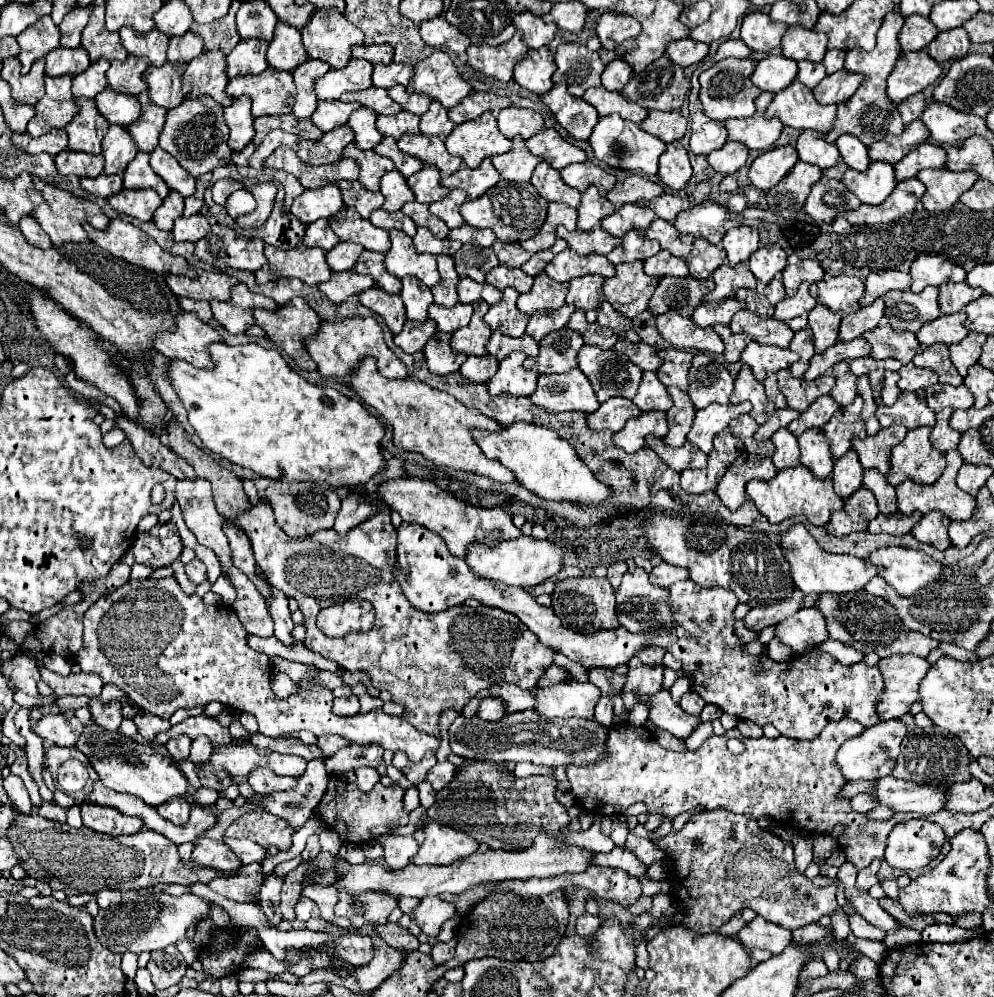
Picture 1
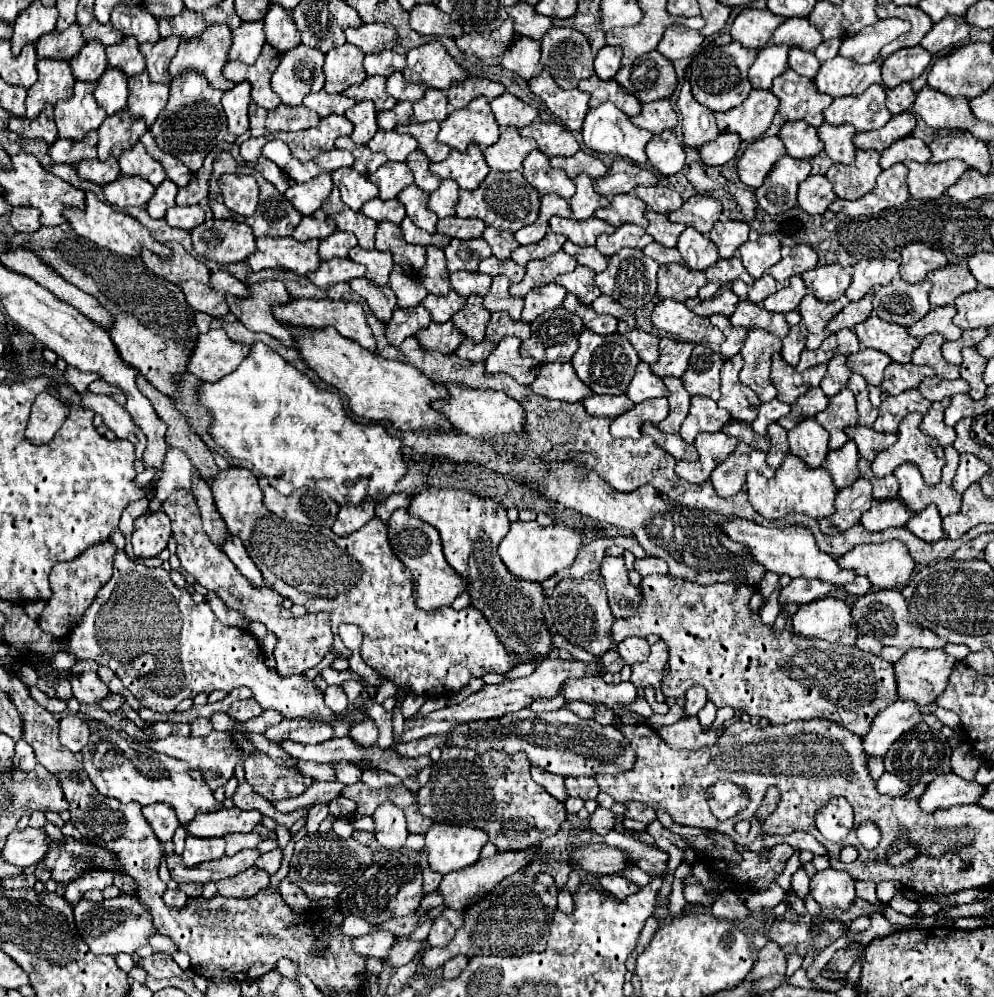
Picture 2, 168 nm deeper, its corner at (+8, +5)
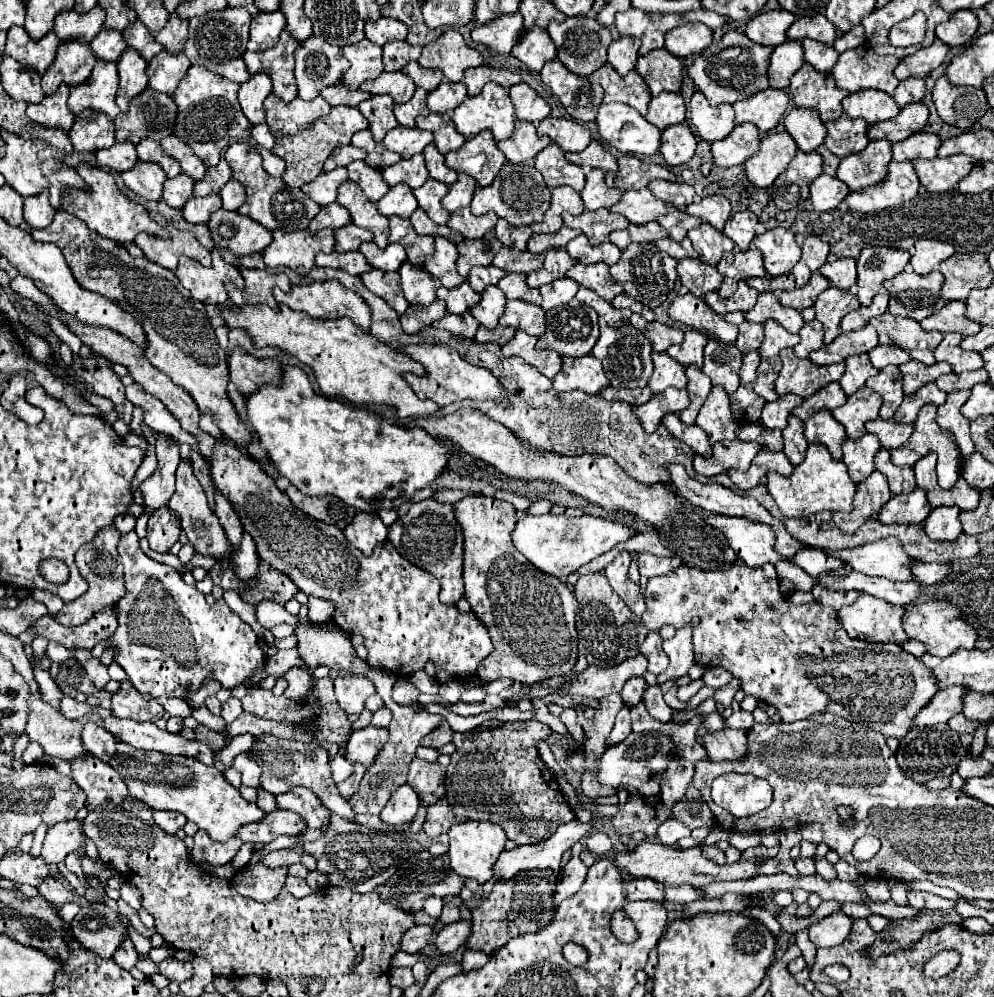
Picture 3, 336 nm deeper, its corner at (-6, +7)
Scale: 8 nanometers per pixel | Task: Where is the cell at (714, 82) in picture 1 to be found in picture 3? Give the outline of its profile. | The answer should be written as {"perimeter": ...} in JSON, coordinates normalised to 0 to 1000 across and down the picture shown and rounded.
{"perimeter":[[[732,31],[724,43],[716,43],[700,57],[700,61],[694,67],[694,77],[698,79],[702,91],[710,95],[714,105],[748,101],[773,87],[771,71],[775,63],[775,53],[775,47],[757,43],[748,33]]]}

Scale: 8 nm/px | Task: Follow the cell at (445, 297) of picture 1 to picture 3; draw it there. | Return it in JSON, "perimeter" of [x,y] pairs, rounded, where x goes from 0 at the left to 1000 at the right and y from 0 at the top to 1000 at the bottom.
{"perimeter":[[[439,238],[439,254],[429,260],[427,270],[435,278],[441,278],[449,290],[457,290],[469,282],[459,272],[459,260],[461,260],[459,246],[453,244],[449,238]]]}

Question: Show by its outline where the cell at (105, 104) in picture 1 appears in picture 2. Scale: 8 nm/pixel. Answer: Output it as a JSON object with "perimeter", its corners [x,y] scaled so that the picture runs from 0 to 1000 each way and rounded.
{"perimeter":[[[109,67],[105,75],[99,79],[99,87],[95,91],[97,103],[105,107],[109,115],[119,113],[121,109],[127,107],[129,101],[129,85],[127,85],[127,75],[125,71],[117,67]]]}

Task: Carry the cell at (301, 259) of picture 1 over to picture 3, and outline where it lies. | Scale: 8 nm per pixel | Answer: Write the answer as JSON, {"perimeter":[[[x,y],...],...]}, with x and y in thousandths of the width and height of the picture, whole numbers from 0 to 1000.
{"perimeter":[[[326,230],[320,236],[312,236],[310,232],[276,232],[276,240],[266,252],[266,264],[270,268],[292,268],[302,276],[310,276],[316,270],[318,254],[334,254],[338,240],[336,232]]]}

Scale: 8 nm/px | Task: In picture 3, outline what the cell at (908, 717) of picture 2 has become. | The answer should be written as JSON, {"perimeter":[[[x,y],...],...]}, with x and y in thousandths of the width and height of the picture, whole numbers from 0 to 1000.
{"perimeter":[[[954,689],[950,693],[944,693],[932,709],[924,713],[920,719],[920,729],[934,729],[942,725],[954,725],[956,719],[968,713],[968,697],[972,697],[972,691],[966,689]]]}

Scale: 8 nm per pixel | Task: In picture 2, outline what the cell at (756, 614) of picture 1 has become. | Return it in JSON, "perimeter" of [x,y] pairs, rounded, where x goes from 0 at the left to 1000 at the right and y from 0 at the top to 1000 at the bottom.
{"perimeter":[[[797,581],[793,589],[787,591],[785,595],[785,603],[789,605],[815,605],[827,599],[833,599],[837,593],[841,591],[841,587],[829,585],[825,581]]]}

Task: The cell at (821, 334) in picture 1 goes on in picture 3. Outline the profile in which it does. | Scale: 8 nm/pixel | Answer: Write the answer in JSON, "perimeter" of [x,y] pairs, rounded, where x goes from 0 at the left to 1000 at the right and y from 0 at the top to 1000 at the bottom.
{"perimeter":[[[833,288],[819,304],[821,320],[829,326],[829,346],[835,346],[845,336],[845,322],[851,314],[865,308],[863,298],[857,292]]]}

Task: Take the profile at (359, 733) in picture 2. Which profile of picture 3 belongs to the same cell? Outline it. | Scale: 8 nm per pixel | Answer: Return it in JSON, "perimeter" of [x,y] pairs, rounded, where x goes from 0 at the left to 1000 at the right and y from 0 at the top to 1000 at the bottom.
{"perimeter":[[[384,709],[384,711],[380,711],[380,713],[376,715],[374,727],[376,727],[376,729],[390,729],[390,727],[392,727],[392,721],[394,721],[394,715],[392,715],[388,709]]]}

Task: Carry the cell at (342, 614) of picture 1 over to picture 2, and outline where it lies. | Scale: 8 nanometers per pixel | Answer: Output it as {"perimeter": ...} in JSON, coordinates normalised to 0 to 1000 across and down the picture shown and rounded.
{"perimeter":[[[175,492],[165,505],[163,505],[165,515],[173,523],[173,537],[179,545],[179,561],[181,567],[185,569],[187,575],[191,575],[203,589],[209,593],[215,593],[229,609],[241,613],[247,621],[262,623],[268,627],[270,633],[274,633],[280,639],[280,645],[276,649],[276,659],[278,659],[278,671],[284,679],[292,677],[302,677],[308,671],[318,669],[328,655],[334,653],[334,631],[332,631],[332,621],[328,615],[308,615],[306,619],[296,619],[290,611],[284,609],[282,597],[274,593],[272,589],[254,589],[245,577],[233,569],[231,561],[219,551],[209,537],[205,537],[203,525],[201,525],[201,513],[197,509],[197,503],[189,492]]]}

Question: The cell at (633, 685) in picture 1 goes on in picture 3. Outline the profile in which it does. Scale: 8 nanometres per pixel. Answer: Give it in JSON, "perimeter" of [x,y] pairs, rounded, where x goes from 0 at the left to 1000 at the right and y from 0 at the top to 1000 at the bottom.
{"perimeter":[[[694,627],[688,631],[682,631],[680,637],[672,643],[668,643],[668,653],[674,659],[674,667],[668,675],[662,677],[662,687],[676,683],[680,679],[686,679],[692,675],[692,671],[698,667],[698,653],[696,653],[696,631]]]}

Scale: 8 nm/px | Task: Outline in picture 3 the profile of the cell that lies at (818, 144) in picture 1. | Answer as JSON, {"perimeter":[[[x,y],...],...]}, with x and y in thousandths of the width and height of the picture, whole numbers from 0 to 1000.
{"perimeter":[[[799,107],[789,119],[789,125],[805,151],[815,153],[815,151],[821,151],[829,143],[831,127],[821,109]]]}

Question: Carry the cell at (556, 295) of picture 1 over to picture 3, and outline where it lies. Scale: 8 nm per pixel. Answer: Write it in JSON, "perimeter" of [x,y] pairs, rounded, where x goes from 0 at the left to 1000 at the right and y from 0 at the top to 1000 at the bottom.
{"perimeter":[[[551,250],[545,270],[533,274],[531,280],[529,280],[529,284],[531,284],[531,288],[543,288],[543,286],[555,284],[557,280],[567,278],[569,272],[573,268],[577,268],[579,264],[581,262],[577,258],[573,258],[567,250]]]}

